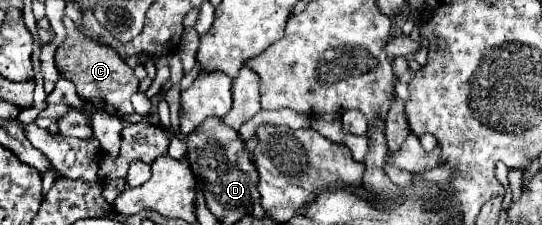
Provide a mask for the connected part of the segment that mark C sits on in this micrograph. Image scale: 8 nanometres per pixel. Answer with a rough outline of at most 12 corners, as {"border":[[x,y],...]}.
{"border":[[63,18],[57,68],[113,116],[133,112],[133,68]]}

